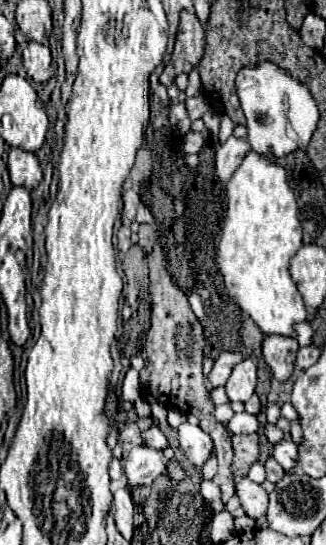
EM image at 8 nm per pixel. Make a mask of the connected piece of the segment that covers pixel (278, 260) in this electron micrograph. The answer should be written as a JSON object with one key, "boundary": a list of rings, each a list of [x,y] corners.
{"boundary":[[[253,149],[245,155],[239,169],[227,183],[227,215],[221,231],[217,263],[225,279],[225,287],[235,303],[259,325],[265,335],[287,335],[293,337],[293,323],[307,319],[303,299],[289,275],[289,261],[299,251],[301,243],[301,223],[297,217],[295,193],[287,185],[285,169],[273,159],[271,153],[259,155]]]}

